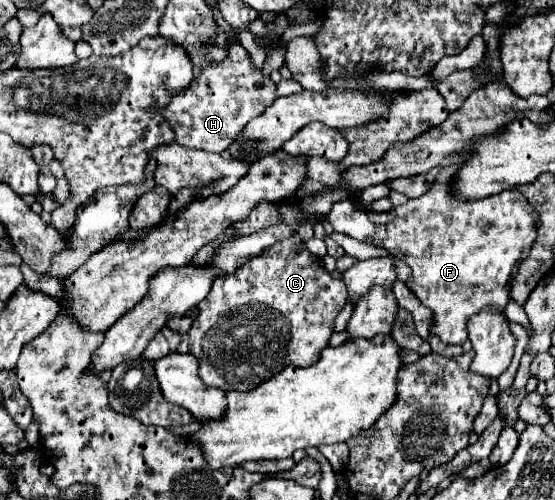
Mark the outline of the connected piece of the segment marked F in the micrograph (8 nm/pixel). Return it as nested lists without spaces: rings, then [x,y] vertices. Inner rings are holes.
[[[459,167],[439,169],[431,189],[417,199],[409,199],[405,205],[393,207],[389,211],[391,221],[387,223],[373,223],[367,211],[353,207],[351,199],[337,201],[327,215],[335,231],[385,247],[391,255],[403,257],[411,267],[411,277],[405,285],[433,311],[431,335],[451,345],[463,345],[467,341],[467,321],[485,305],[499,309],[507,305],[511,273],[527,257],[535,241],[537,221],[537,213],[517,191],[503,191],[479,201],[455,199],[449,191],[449,179]]]

